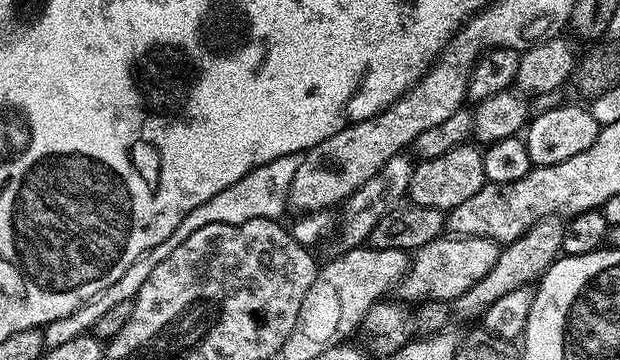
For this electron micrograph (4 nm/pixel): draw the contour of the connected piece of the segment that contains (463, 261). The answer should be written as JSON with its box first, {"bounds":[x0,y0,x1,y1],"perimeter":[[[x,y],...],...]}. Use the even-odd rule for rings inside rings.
{"bounds":[398,237,501,300],"perimeter":[[[441,237],[422,245],[411,256],[404,278],[398,284],[399,298],[427,300],[453,300],[473,288],[498,261],[501,244],[486,237]]]}

